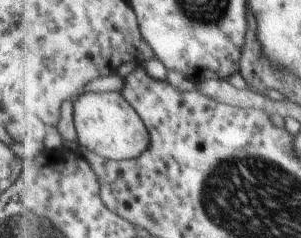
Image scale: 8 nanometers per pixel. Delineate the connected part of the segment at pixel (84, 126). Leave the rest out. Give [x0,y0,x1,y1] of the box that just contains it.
[74,93,152,161]

